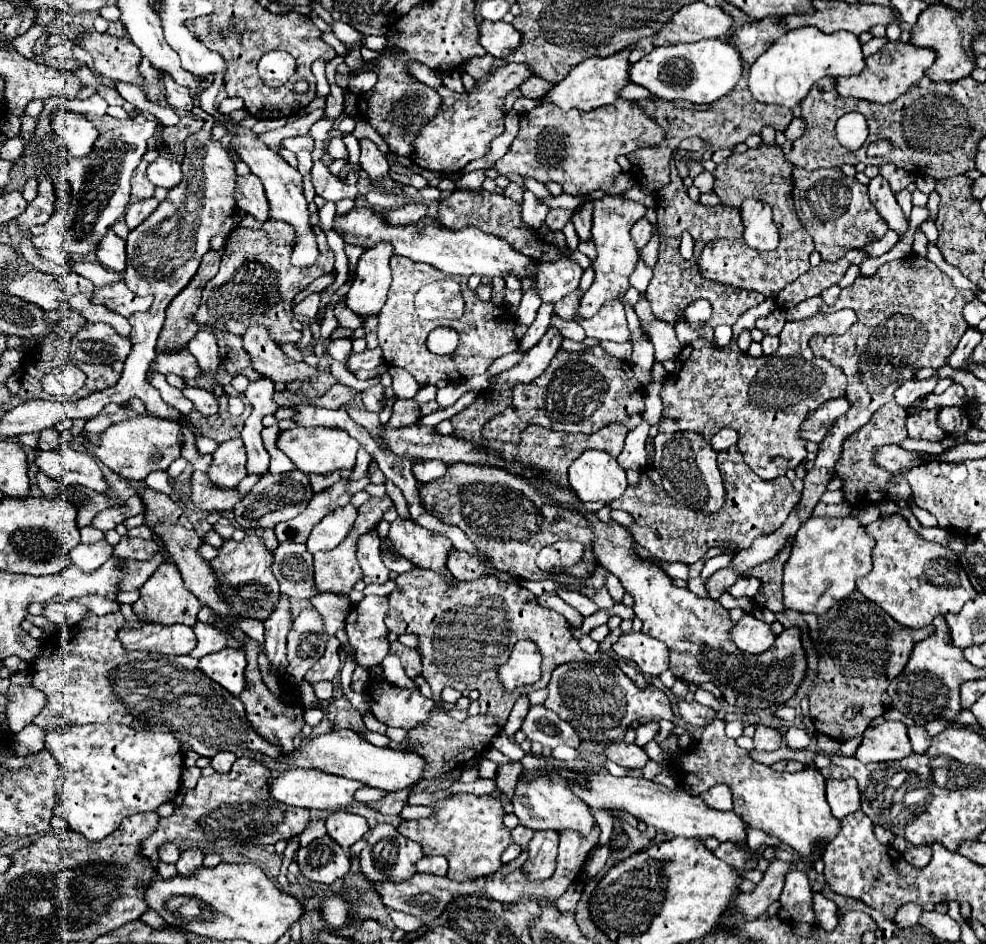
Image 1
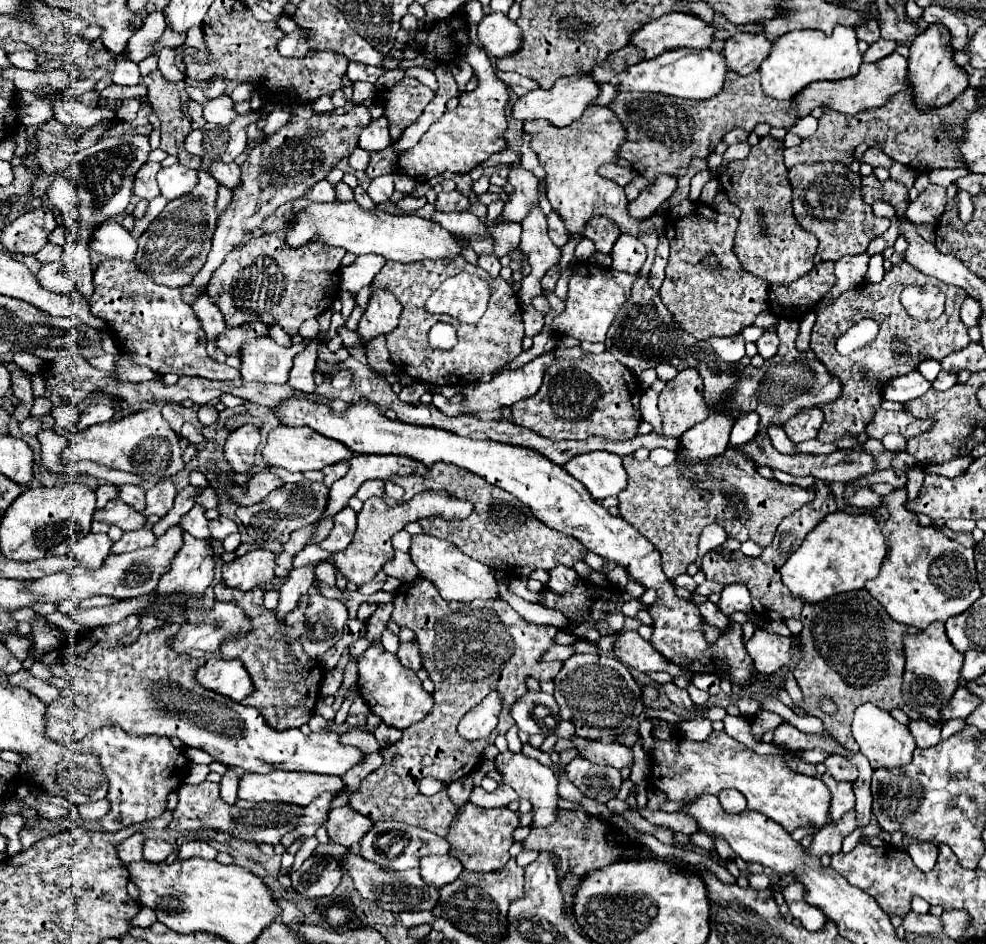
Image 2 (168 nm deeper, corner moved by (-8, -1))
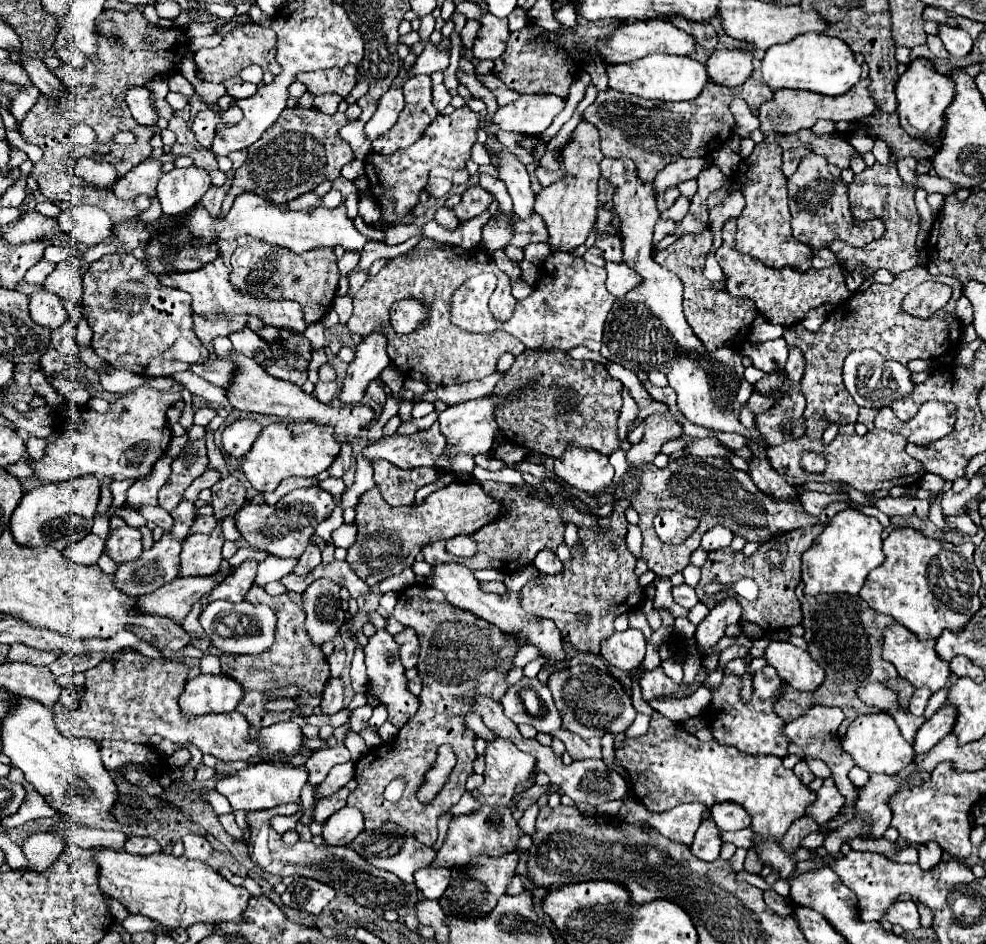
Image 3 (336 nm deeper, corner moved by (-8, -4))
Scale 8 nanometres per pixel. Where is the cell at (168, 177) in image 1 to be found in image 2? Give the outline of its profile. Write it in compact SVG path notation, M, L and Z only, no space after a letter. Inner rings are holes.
M171 165L171 167L163 167L157 175L159 181L159 189L161 195L169 201L179 199L187 193L191 193L197 185L197 171L189 169L185 165Z

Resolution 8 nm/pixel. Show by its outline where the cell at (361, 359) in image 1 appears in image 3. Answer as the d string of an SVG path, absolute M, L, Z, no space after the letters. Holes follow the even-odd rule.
M319 382L319 384L315 386L315 394L317 394L317 400L319 400L319 402L329 404L329 402L333 400L333 396L339 394L339 384L337 384L337 382L327 382L327 384Z

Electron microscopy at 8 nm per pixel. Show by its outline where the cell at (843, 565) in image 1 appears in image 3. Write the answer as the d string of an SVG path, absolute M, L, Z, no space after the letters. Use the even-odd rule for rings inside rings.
M857 510L839 512L815 538L811 548L805 550L801 556L803 562L801 580L805 584L803 592L807 596L839 594L839 592L859 594L869 572L885 560L885 554L881 550L881 542L883 542L881 532L883 526L879 524L877 518L865 516L863 512Z

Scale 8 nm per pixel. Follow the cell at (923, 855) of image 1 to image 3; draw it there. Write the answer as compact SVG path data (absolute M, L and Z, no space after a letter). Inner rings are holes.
M927 842L919 846L919 866L921 870L931 870L941 860L941 846L937 842Z

